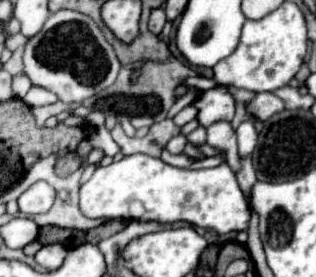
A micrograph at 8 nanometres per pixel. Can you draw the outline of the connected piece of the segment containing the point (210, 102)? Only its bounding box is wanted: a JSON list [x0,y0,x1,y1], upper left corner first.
[192,86,236,128]

